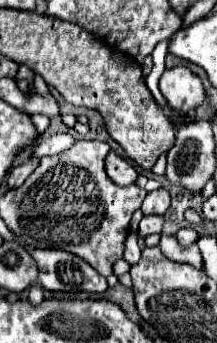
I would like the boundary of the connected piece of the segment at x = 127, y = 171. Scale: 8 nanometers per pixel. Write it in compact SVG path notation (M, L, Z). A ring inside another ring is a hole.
M114 151L106 157L106 173L110 175L110 179L112 179L116 185L122 185L122 187L134 185L136 179L138 179L136 169L134 169L126 159L118 157Z

